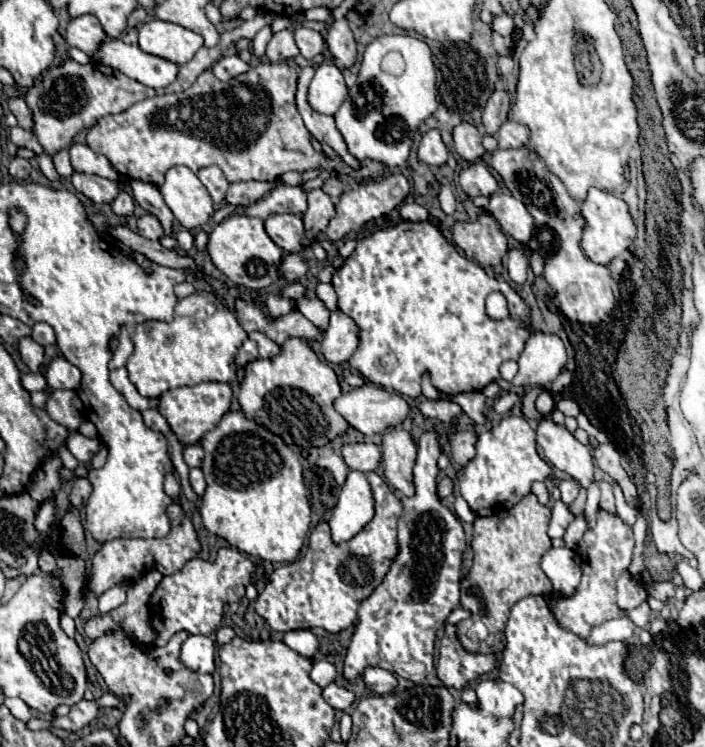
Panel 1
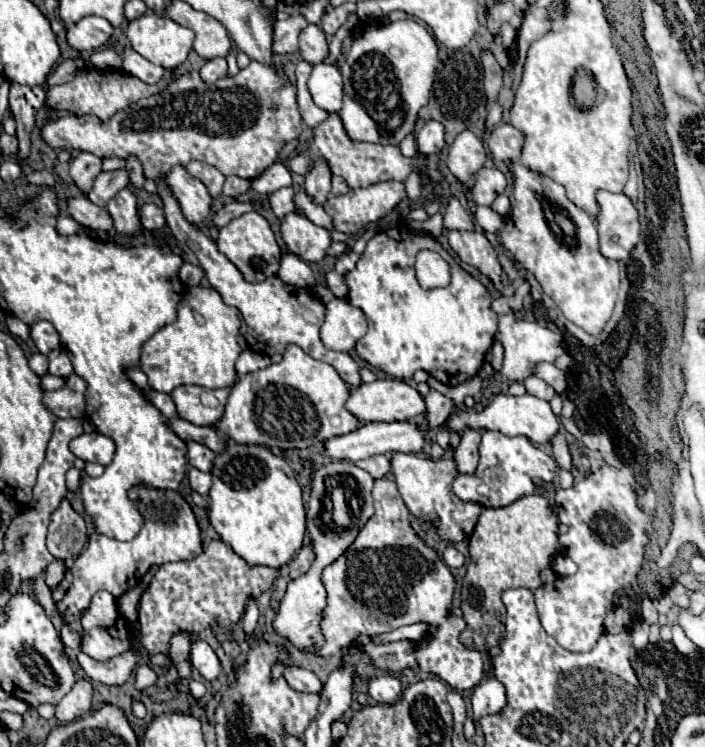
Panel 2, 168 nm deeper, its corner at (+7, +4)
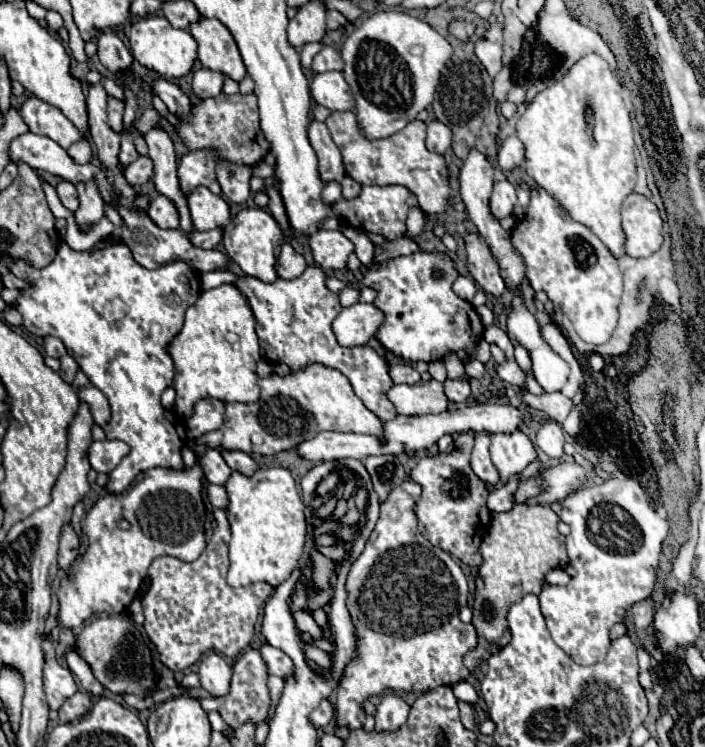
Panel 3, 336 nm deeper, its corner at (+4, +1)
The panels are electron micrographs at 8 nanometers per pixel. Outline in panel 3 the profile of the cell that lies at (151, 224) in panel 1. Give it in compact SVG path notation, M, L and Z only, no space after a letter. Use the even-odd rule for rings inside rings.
M156 196L150 202L148 216L152 218L152 222L158 228L178 228L178 212L176 212L176 206L168 198L164 198L164 196Z

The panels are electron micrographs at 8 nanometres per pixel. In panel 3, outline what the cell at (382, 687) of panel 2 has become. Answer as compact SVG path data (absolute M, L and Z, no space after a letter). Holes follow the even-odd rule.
M394 692L382 694L376 706L376 730L398 730L408 718L410 706Z

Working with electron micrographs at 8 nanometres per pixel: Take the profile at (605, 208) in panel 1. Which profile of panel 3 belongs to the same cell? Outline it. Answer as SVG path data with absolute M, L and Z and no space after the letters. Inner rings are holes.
M636 192L622 204L622 228L626 234L624 254L630 258L650 256L662 246L662 218L658 208Z

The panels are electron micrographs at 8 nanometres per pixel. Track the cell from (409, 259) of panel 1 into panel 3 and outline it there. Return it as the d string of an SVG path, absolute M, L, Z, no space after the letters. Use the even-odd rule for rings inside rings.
M414 252L410 256L398 256L384 262L372 262L362 278L366 288L378 292L372 302L384 312L384 324L376 332L376 340L394 356L400 356L412 364L436 362L448 352L464 350L470 358L476 356L476 346L484 334L484 326L474 306L462 300L452 290L452 282L458 278L454 262L444 252ZM434 268L444 270L446 278L432 278Z

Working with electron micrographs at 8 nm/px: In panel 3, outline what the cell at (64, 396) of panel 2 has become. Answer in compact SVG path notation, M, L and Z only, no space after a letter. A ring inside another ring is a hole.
M86 386L86 388L78 388L76 392L78 392L78 398L90 406L90 412L92 412L96 424L102 426L102 424L106 424L110 420L108 400L106 400L106 396L98 388Z

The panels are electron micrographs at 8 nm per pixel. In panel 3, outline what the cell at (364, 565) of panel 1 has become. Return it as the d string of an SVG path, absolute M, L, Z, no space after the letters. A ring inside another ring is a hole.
M404 480L404 484L388 492L388 500L380 504L380 518L372 536L366 542L364 552L352 564L346 590L348 590L348 612L356 624L356 656L348 664L340 686L338 686L338 724L350 730L362 728L364 710L360 704L374 694L384 690L422 692L436 686L454 686L472 676L462 664L462 656L476 646L476 630L472 624L464 624L458 618L460 606L468 602L468 584L460 566L442 548L434 548L420 532L414 514L414 502L420 496L420 486Z

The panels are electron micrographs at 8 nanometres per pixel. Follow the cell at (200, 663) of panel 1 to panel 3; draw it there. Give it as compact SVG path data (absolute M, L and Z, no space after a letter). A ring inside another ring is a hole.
M216 652L204 654L200 660L198 676L200 676L202 688L210 696L226 696L228 694L232 668L226 664L226 660L220 654L216 654Z

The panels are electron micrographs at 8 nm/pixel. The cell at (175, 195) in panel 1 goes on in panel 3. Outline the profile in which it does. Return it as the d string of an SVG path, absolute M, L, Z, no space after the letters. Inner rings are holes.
M204 186L188 194L188 208L196 230L212 230L216 226L230 224L230 210L226 200L222 196L212 194Z

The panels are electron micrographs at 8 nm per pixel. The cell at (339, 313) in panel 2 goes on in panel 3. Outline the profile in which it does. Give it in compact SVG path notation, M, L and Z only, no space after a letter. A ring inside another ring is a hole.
M354 304L344 308L332 322L334 336L340 346L364 346L378 326L384 322L384 314L372 304Z

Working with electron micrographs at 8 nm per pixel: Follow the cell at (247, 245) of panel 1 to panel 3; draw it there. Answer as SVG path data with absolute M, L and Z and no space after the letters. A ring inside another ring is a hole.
M246 208L236 214L236 218L224 230L224 248L234 264L248 276L254 276L262 282L274 282L276 274L276 260L280 254L280 246L284 242L284 234L278 228L274 216L264 208Z

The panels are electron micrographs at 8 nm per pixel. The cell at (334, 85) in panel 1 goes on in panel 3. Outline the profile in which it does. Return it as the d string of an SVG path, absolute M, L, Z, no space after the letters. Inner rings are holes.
M342 72L316 74L310 84L312 98L328 110L352 110L354 98Z

